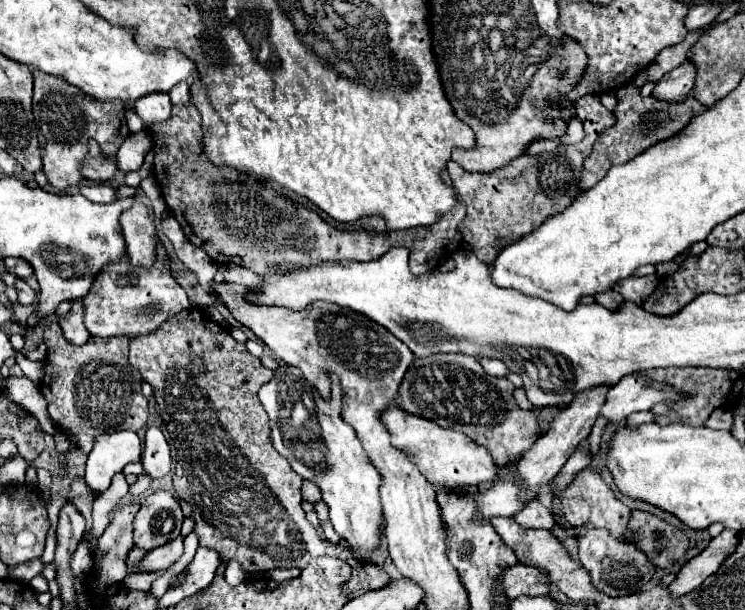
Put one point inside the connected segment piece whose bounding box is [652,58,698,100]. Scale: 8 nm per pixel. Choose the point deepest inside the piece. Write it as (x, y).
(672, 86)

